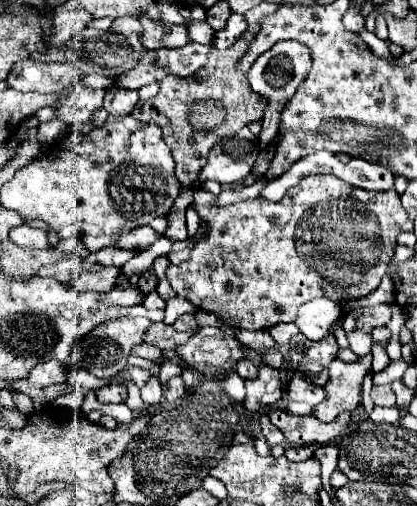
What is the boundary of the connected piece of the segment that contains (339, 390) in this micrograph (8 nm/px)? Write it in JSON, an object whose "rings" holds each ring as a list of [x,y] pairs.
{"rings":[[[371,355],[355,363],[343,363],[341,359],[333,359],[329,365],[331,379],[327,381],[327,399],[315,407],[315,417],[323,421],[333,421],[343,411],[355,411],[361,407],[361,387],[363,379],[371,369]]]}

